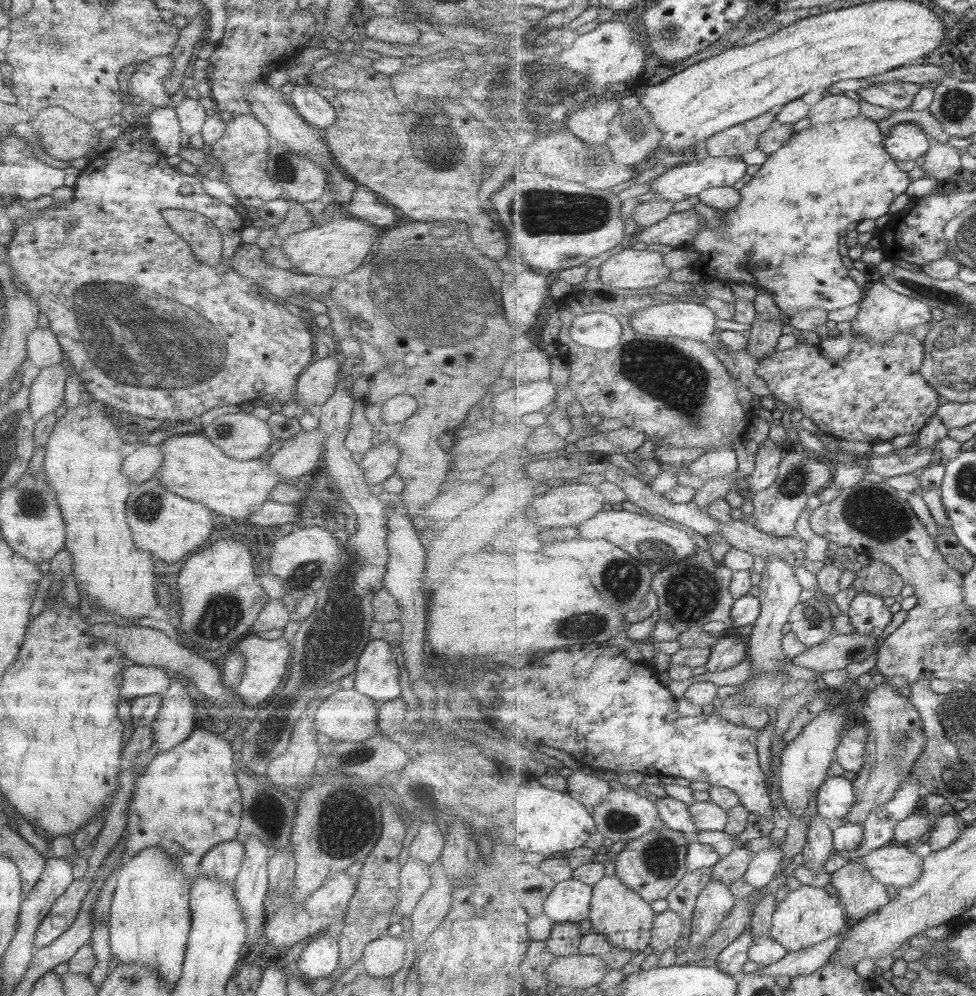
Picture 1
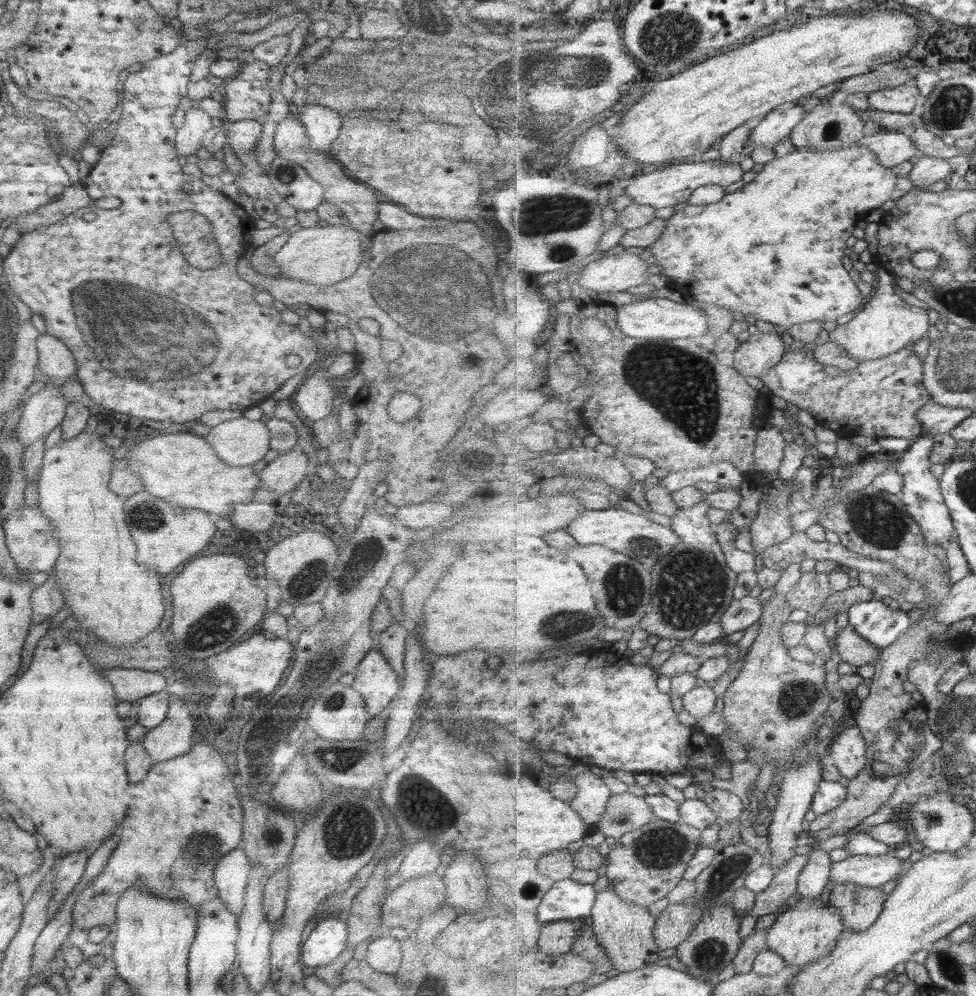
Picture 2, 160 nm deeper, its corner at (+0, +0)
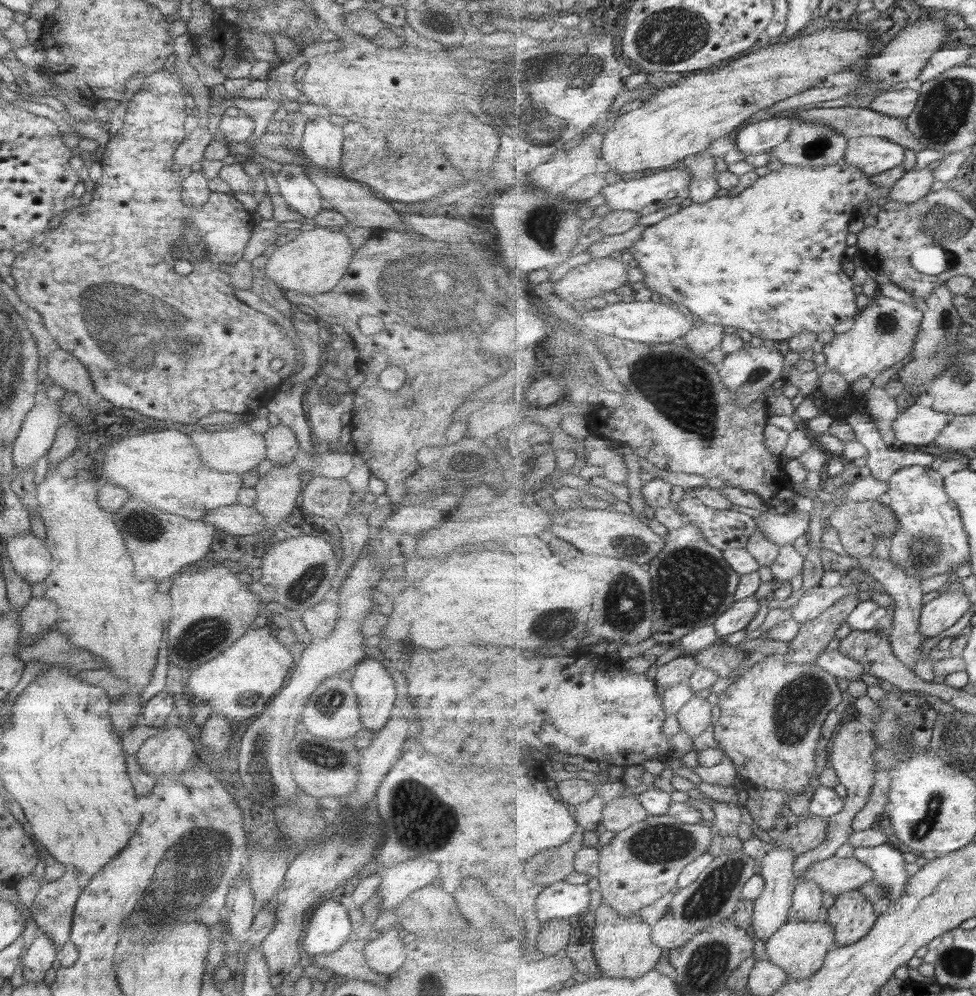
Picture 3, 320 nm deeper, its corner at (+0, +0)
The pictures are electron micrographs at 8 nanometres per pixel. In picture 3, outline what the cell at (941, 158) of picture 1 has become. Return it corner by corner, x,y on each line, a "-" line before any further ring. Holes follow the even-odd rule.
923,167
909,170
895,186
890,187
890,198
905,204
915,204
931,192
935,180
934,169

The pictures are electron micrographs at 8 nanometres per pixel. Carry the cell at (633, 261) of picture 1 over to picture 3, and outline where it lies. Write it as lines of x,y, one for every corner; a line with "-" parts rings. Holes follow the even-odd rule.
611,258
593,259
592,261
580,265
555,284
555,294
563,298
577,296
590,299
603,297
605,293
617,291
623,286
627,289
626,281
629,280
628,265
621,260

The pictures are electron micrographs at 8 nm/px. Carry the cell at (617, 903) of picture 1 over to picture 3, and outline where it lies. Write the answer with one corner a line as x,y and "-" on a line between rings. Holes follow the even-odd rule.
604,903
599,905
594,915
594,955
603,977
637,980
655,970
659,958
663,956
663,948
651,940
653,927
643,922
642,916
634,914
629,918
623,918
612,906

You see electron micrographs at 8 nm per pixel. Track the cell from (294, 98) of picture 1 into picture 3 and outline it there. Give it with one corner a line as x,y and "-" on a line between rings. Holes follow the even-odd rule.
329,117
308,118
300,142
300,152
315,168
337,172
340,167
342,140
341,126
328,121

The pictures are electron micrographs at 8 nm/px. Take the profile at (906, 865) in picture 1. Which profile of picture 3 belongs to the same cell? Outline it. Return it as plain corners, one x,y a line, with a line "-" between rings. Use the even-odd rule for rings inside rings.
833,856
811,866
797,879
801,883
814,880
823,892
836,898
839,894
857,890
869,881
877,880
877,874
857,858

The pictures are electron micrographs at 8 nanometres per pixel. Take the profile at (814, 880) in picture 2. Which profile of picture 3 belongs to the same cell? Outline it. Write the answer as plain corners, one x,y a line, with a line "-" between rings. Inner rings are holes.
814,880
796,885
793,902
792,910
801,922
817,922
824,918
823,889

